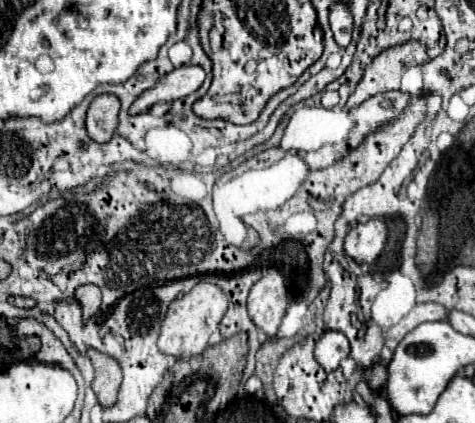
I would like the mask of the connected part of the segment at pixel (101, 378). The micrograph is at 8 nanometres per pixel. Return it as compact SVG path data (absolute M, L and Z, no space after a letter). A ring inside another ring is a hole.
M89 348L89 358L95 366L95 380L91 384L101 406L113 406L121 386L121 366L115 358Z

